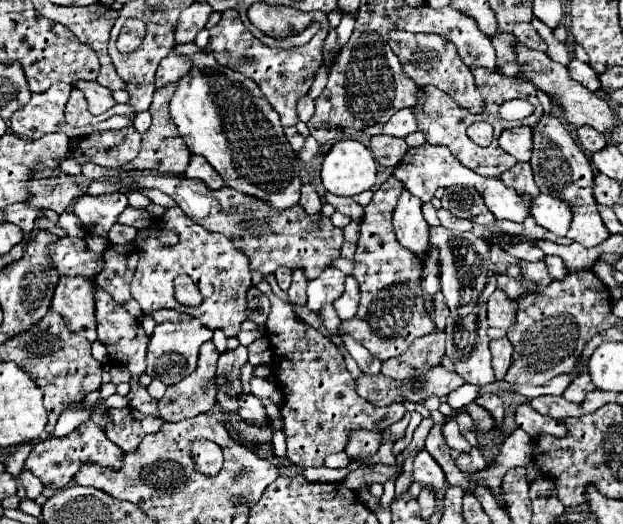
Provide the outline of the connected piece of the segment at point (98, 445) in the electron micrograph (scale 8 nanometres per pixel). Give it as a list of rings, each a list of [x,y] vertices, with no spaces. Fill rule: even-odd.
[[[87,419],[75,431],[71,431],[69,435],[65,435],[61,439],[47,439],[47,441],[35,443],[31,455],[25,461],[25,467],[35,477],[39,477],[45,487],[51,487],[57,491],[57,489],[67,487],[73,481],[73,477],[77,475],[77,471],[81,469],[81,465],[85,465],[85,463],[97,463],[97,465],[105,465],[105,467],[111,467],[117,471],[123,467],[123,451],[115,443],[111,443],[105,437],[103,429],[97,427],[97,423],[91,423],[91,419]]]

